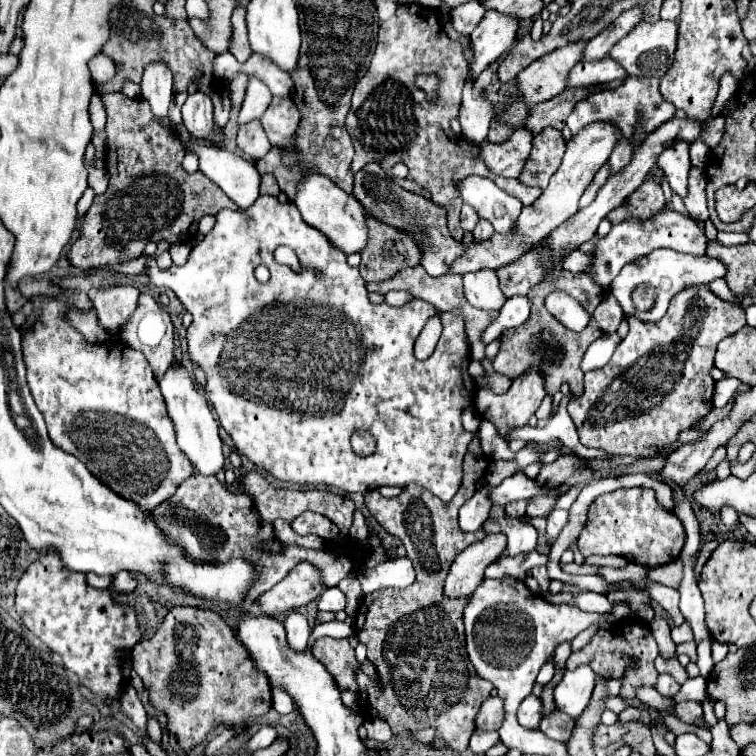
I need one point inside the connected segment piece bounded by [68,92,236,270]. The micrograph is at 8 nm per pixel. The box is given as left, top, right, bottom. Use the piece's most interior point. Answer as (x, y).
(150, 197)

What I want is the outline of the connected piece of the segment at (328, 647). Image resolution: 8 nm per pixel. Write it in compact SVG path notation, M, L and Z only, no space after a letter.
M318 638L312 644L312 654L328 668L328 672L334 676L338 688L342 690L342 700L348 708L356 708L356 672L366 672L374 682L378 680L376 668L366 660L360 664L354 656L354 648L350 646L348 638L336 640L336 638Z

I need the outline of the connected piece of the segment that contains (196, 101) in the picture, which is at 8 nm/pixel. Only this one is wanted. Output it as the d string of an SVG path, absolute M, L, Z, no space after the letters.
M194 92L182 106L182 120L188 132L200 140L210 140L212 146L222 148L224 132L214 124L214 106L204 92Z

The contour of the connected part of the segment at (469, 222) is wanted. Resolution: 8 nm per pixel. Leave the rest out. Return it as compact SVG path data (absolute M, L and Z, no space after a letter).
M462 208L462 228L464 230L474 230L478 224L478 215L472 208Z

